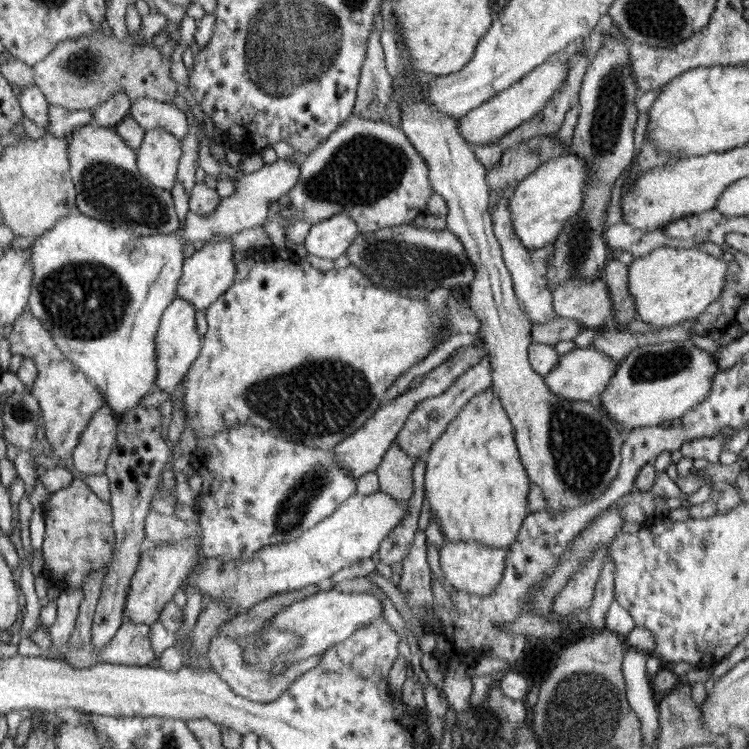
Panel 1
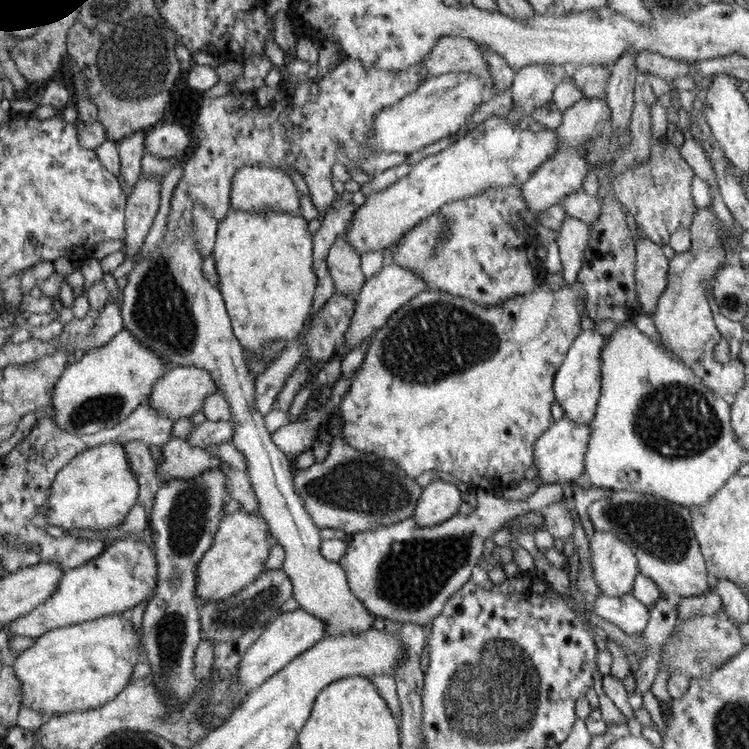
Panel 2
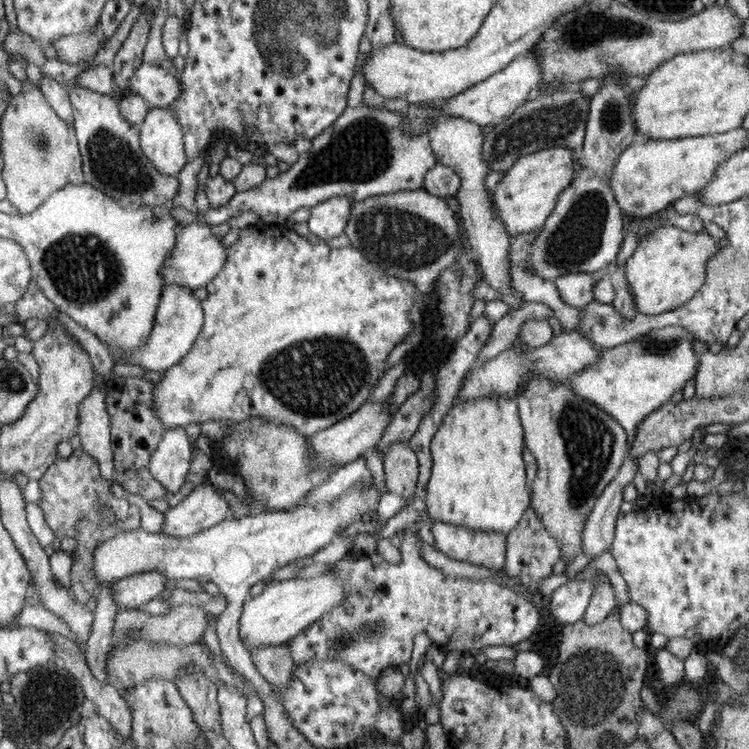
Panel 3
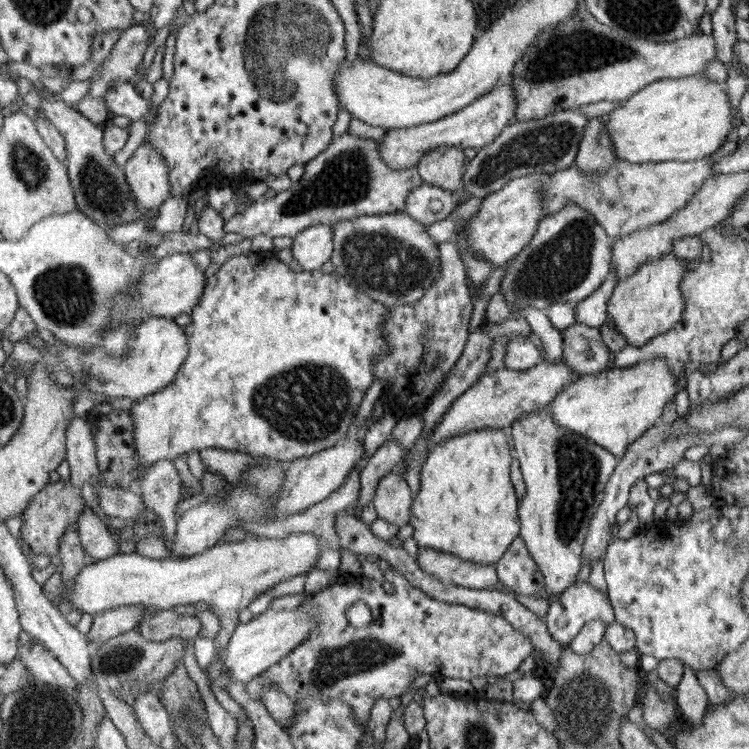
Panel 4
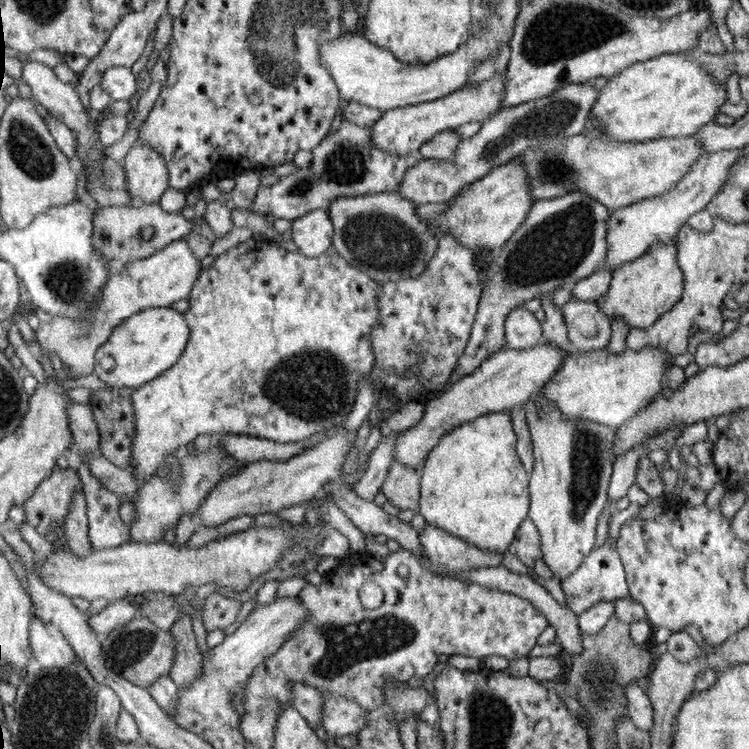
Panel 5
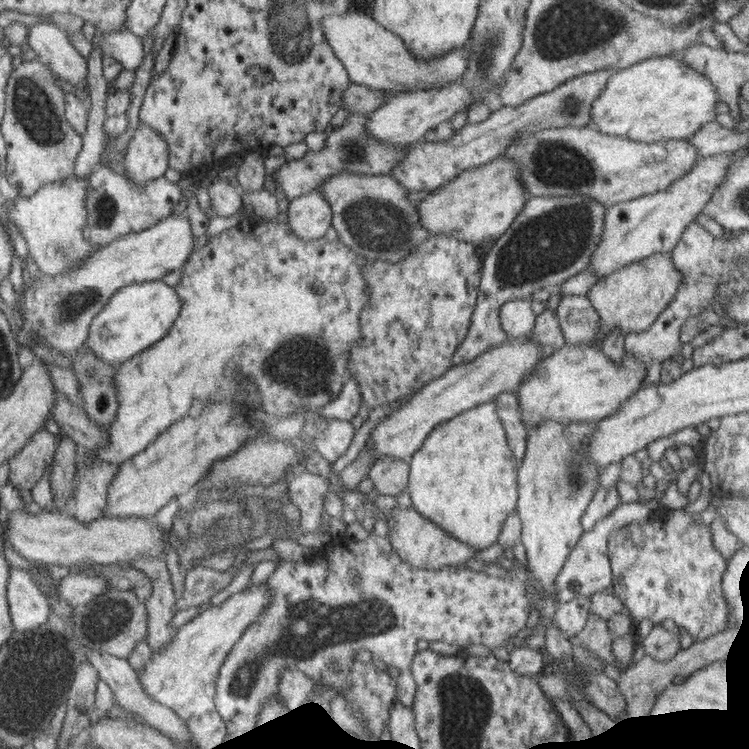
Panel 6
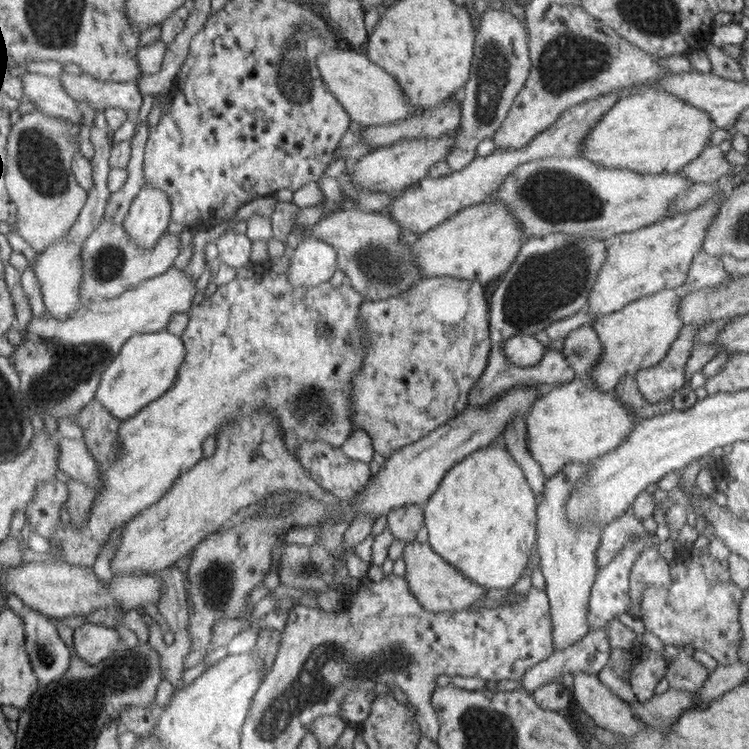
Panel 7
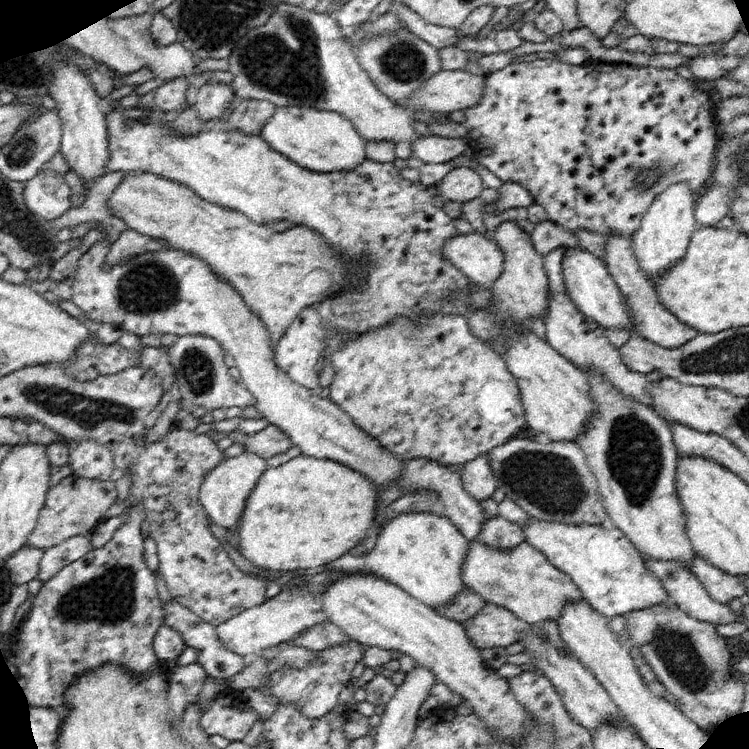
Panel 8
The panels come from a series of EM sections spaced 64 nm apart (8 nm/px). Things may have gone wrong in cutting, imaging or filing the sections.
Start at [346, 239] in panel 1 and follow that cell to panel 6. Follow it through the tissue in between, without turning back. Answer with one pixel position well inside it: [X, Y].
[310, 216]

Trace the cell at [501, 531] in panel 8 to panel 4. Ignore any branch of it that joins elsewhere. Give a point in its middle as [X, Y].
[719, 295]

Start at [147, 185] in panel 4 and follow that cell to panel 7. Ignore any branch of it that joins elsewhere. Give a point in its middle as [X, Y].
[149, 216]

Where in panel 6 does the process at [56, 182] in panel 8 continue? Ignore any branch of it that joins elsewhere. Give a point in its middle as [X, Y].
[77, 590]

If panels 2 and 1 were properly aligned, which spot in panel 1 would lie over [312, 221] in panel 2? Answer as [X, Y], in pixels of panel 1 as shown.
[421, 533]

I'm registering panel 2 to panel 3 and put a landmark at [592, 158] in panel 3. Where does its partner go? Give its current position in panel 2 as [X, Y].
[188, 588]

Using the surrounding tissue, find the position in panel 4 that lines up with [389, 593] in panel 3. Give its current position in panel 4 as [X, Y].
[382, 618]

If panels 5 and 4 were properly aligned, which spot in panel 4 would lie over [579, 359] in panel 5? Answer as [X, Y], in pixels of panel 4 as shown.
[571, 382]

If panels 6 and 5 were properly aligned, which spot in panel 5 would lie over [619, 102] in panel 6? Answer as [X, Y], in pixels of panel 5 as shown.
[609, 105]

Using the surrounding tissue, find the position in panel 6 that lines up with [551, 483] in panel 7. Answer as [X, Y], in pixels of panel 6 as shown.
[533, 448]

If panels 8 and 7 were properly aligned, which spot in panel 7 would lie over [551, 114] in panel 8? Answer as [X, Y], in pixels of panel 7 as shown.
[201, 146]

